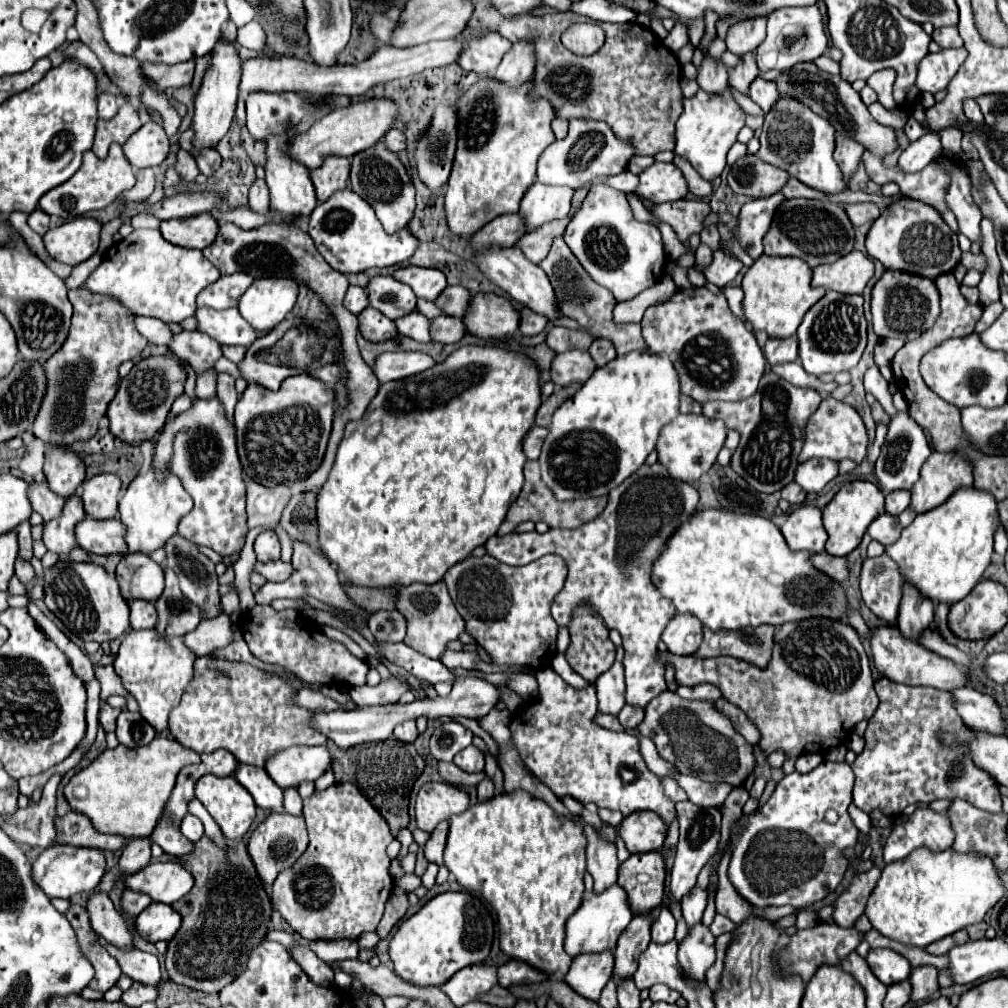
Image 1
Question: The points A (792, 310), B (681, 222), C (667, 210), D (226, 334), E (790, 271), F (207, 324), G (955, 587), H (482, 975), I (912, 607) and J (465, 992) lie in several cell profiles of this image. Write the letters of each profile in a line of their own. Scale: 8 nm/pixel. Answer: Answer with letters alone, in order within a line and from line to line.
A E
B C
D F
G
H J
I

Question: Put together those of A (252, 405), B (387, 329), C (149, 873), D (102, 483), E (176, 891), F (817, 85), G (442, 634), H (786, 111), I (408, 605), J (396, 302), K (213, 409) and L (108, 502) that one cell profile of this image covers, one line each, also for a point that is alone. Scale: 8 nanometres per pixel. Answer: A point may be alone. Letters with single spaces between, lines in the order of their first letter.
A
B
C E
D L
F
G I
H
J
K

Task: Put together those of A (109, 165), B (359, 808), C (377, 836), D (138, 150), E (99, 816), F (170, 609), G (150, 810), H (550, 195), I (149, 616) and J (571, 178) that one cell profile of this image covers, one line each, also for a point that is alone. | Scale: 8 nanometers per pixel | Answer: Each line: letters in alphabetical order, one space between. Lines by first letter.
A
B C
D
E G
F
H
I
J

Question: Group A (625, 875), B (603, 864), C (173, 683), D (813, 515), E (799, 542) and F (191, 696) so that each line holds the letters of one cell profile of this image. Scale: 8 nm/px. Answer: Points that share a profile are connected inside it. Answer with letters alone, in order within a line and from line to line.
A
B
C
D E
F

